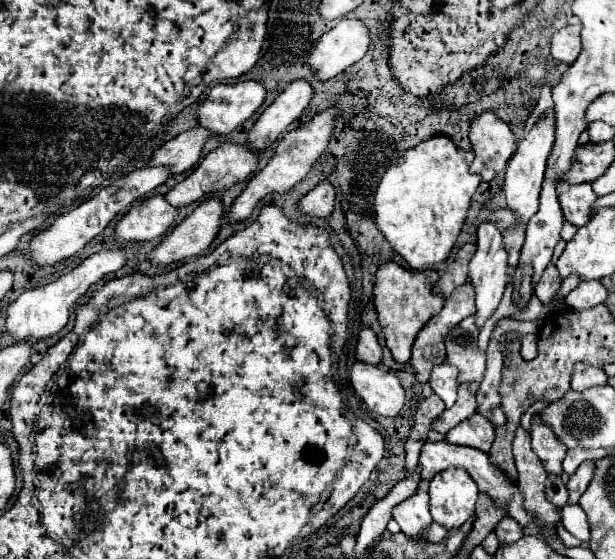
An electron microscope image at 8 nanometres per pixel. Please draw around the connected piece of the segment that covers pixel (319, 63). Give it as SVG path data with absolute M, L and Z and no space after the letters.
M342 19L334 29L330 29L328 33L324 33L320 37L318 45L308 53L306 61L318 81L328 81L332 77L336 77L338 73L342 73L346 67L358 63L364 57L364 53L368 51L368 45L370 45L370 31L362 21Z

